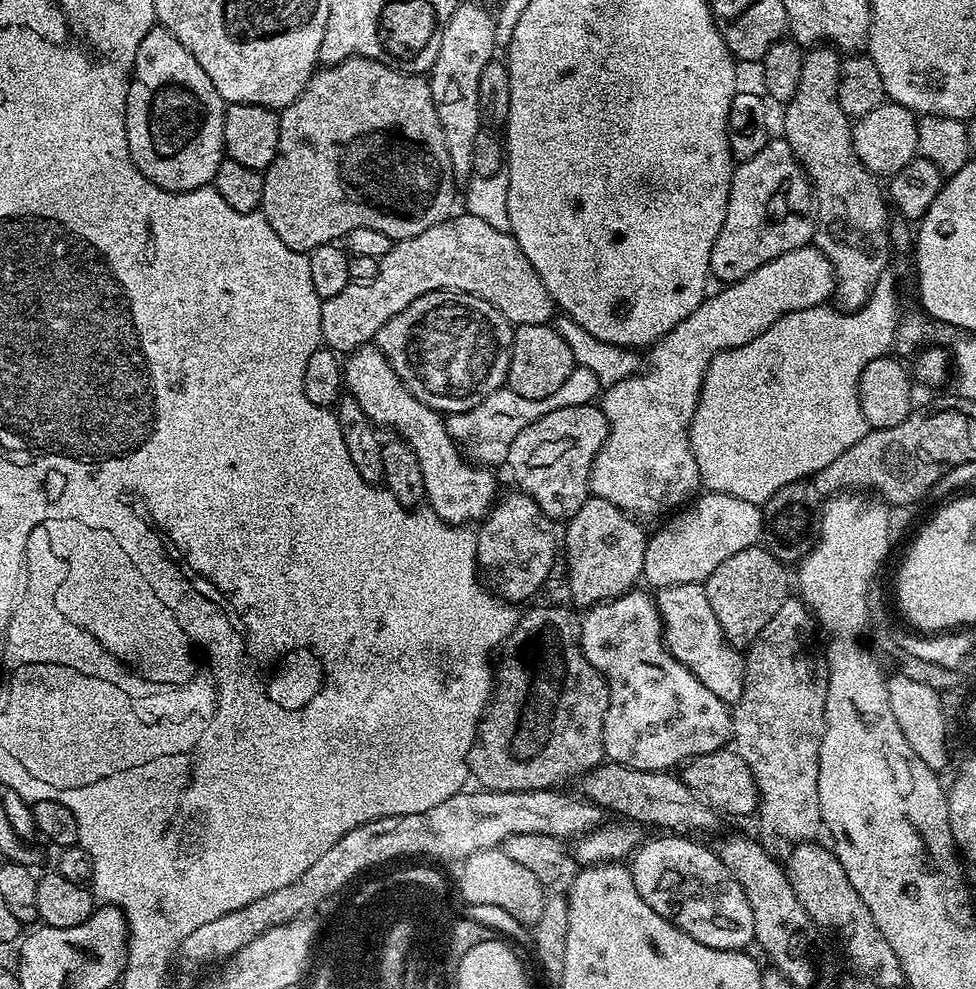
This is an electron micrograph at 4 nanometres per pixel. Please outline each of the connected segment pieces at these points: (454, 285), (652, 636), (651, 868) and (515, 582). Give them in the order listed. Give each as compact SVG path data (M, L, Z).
M467 214L453 215L447 220L438 222L438 226L430 226L422 234L414 238L395 241L392 249L379 259L380 269L374 282L365 284L349 284L346 290L334 294L334 298L326 298L320 302L320 339L337 354L351 354L357 348L363 348L375 341L378 330L394 318L410 302L422 298L422 294L431 292L465 292L471 296L490 302L513 326L517 324L546 324L553 318L554 305L552 296L546 290L542 278L538 278L538 270L530 266L530 258L522 254L518 242L511 231L494 230L482 218L474 218Z
M633 590L593 604L583 613L580 625L580 648L584 656L608 683L608 709L604 715L604 754L611 763L625 764L647 772L666 772L691 761L693 756L710 754L725 747L732 734L732 713L722 701L664 644L664 625L651 595Z
M660 834L657 840L641 843L630 860L632 881L646 906L662 918L666 918L675 928L682 930L690 938L702 942L702 946L721 948L727 952L744 950L754 940L754 914L742 886L729 874L726 866L716 857L711 847L703 848L695 844L695 839L684 834Z
M519 490L511 491L497 499L479 525L476 566L487 587L500 599L521 602L547 582L556 560L558 564L558 528L534 498Z

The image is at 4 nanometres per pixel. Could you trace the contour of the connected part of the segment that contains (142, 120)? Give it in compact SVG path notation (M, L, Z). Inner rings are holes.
M153 26L146 34L146 38L142 38L142 42L138 46L138 54L132 63L132 74L128 82L128 97L126 98L126 122L124 123L132 160L138 166L138 170L142 170L144 177L151 184L156 184L159 188L164 188L168 192L193 192L199 188L209 187L218 166L226 159L224 150L225 107L226 101L218 94L214 82L210 82L206 70L202 70L202 66L198 66L198 58L194 58L194 54L190 54L190 50L186 50L186 46L182 46L182 42L178 42L178 38L174 38L174 34L170 34L159 26Z

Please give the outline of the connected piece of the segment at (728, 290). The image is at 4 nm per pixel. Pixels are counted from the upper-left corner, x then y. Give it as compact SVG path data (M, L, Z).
M805 246L790 250L758 266L758 270L746 274L746 278L735 280L733 284L721 289L721 292L713 291L700 303L698 310L694 310L694 314L678 322L678 326L674 326L670 334L651 345L647 353L648 372L641 376L625 375L603 393L602 407L608 423L608 437L602 450L598 450L594 458L588 486L591 495L606 498L606 502L618 506L629 516L641 521L652 520L655 516L667 517L685 507L701 491L698 462L694 462L694 454L688 441L688 427L692 425L708 364L718 353L725 352L728 348L754 342L754 338L770 330L770 326L774 326L778 318L794 310L806 310L824 304L827 296L829 299L835 293L836 272L828 257L819 248Z

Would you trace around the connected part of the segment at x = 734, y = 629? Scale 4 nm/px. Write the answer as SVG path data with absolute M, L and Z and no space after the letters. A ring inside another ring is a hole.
M757 546L730 554L730 558L703 581L706 598L710 598L710 610L714 610L714 618L718 618L718 626L722 626L724 639L733 648L748 649L758 634L762 634L766 622L778 614L778 606L789 599L790 572L784 568L787 568L785 561L779 560L767 547Z

